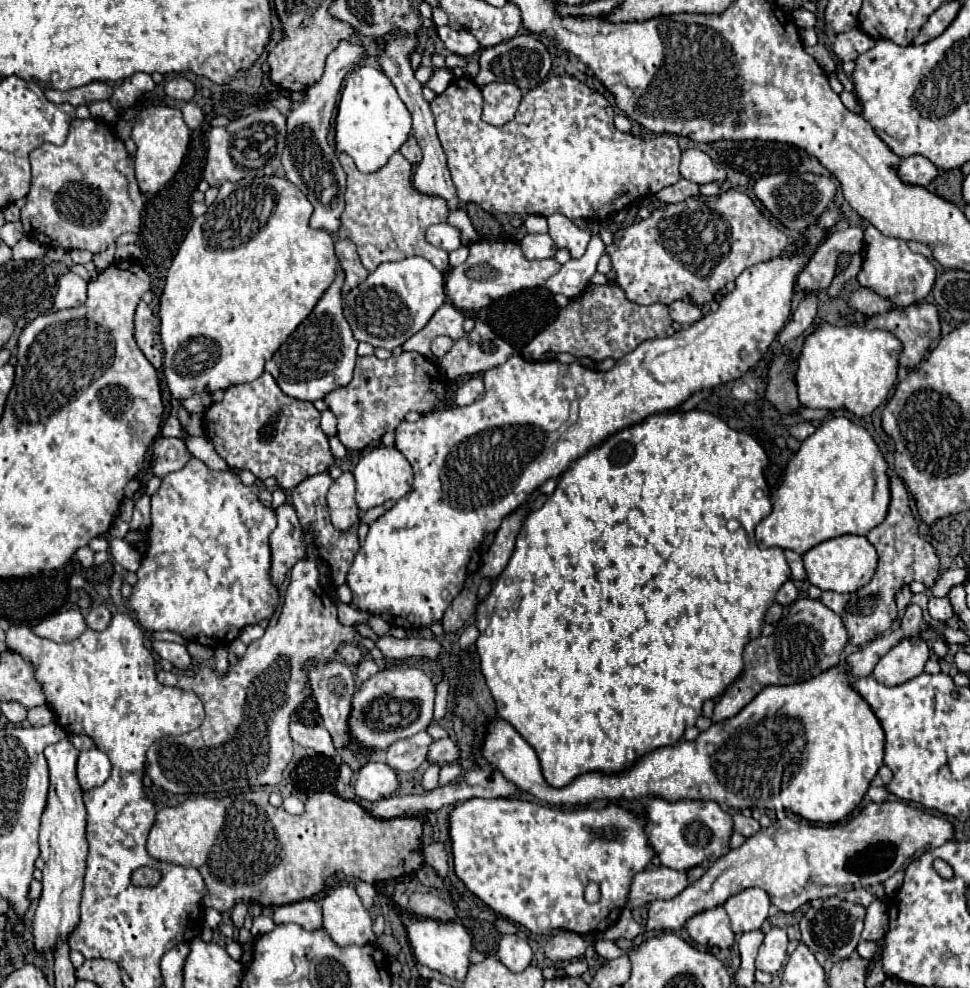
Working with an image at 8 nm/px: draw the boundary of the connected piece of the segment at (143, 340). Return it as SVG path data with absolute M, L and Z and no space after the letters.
M141 301L137 305L137 313L135 313L135 341L137 341L139 349L143 351L143 355L149 359L149 363L155 369L161 369L161 365L163 365L163 353L155 347L153 333L155 333L153 313L151 313L149 305L145 301Z

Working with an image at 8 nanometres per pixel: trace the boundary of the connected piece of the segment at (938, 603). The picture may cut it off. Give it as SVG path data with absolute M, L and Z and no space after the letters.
M931 597L929 599L929 613L935 621L941 621L941 623L947 623L951 617L953 617L953 607L949 603L947 597L943 599L937 599L937 597Z

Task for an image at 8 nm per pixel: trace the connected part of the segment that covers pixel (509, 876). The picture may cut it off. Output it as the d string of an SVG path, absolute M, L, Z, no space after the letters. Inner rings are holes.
M469 799L451 811L449 821L457 877L493 911L537 935L549 935L553 929L569 929L579 935L601 933L615 925L627 901L631 877L643 871L655 855L647 843L645 817L615 803L603 809L565 813L557 807L523 799ZM589 881L599 883L601 889L601 899L595 905L583 901L583 891Z

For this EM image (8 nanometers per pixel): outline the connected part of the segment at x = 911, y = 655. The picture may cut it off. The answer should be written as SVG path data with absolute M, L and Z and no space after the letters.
M911 637L887 651L873 669L873 677L889 687L901 685L923 673L929 659L929 647L923 637Z

